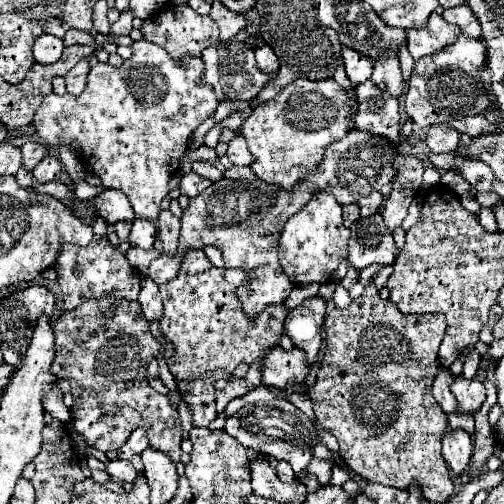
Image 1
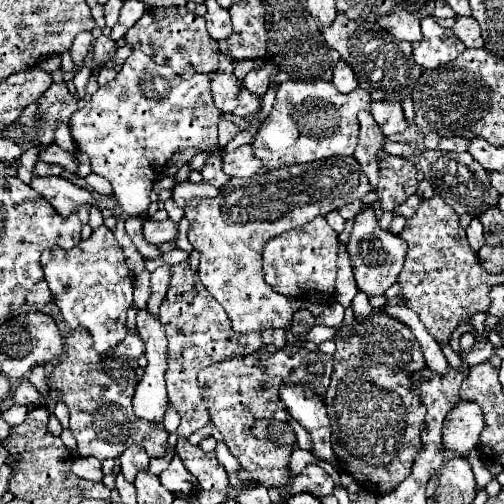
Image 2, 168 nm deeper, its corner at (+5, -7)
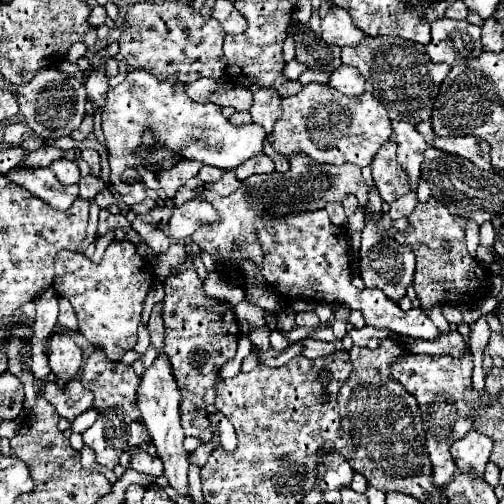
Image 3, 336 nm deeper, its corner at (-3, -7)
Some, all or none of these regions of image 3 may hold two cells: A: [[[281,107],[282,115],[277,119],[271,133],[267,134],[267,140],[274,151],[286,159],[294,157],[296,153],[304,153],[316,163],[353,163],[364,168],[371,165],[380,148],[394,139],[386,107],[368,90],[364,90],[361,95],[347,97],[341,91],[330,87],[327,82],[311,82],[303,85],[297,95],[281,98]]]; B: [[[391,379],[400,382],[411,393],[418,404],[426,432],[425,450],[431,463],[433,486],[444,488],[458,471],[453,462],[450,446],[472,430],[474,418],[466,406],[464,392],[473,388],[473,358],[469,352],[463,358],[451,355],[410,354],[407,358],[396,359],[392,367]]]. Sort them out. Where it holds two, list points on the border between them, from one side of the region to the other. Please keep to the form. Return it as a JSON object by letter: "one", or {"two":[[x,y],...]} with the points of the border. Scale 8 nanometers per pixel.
{"A":"one","B":"one"}

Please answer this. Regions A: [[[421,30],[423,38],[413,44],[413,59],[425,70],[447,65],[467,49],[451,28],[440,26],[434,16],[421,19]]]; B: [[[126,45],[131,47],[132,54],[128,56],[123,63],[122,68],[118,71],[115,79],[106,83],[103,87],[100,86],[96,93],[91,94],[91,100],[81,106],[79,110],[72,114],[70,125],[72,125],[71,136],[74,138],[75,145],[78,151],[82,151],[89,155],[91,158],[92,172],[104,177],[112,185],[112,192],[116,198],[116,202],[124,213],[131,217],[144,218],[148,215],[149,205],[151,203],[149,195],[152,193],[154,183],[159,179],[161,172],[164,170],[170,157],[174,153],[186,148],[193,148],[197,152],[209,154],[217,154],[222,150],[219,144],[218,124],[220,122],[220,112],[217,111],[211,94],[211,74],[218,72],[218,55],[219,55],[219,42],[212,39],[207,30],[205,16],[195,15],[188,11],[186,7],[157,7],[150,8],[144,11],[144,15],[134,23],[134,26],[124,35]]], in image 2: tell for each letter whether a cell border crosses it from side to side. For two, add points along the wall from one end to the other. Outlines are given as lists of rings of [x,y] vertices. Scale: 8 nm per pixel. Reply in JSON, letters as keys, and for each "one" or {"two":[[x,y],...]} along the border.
{"A":"one","B":{"two":[[132,50],[140,50],[158,64],[168,65],[183,78],[199,72],[210,74]]}}

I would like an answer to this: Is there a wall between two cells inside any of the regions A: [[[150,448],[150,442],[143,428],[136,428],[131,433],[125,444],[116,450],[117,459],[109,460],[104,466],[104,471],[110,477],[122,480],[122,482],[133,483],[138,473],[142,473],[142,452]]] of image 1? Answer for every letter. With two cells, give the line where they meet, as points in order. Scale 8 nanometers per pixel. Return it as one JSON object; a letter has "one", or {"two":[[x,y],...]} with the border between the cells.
{"A":{"two":[[117,459],[127,459],[138,472]]}}

